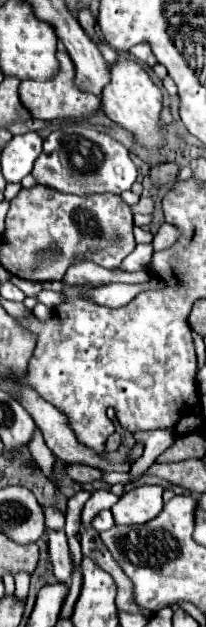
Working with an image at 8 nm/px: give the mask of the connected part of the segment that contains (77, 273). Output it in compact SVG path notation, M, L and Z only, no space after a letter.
M82 262L78 266L70 266L66 272L66 278L61 281L42 282L43 289L60 292L62 286L70 284L94 284L94 286L102 286L102 284L110 284L110 282L126 282L126 284L138 284L138 282L146 282L150 278L150 274L146 270L142 272L118 272L118 270L106 270L94 262Z

